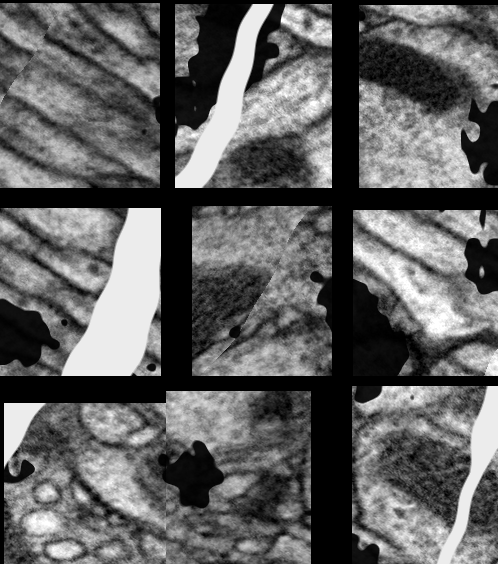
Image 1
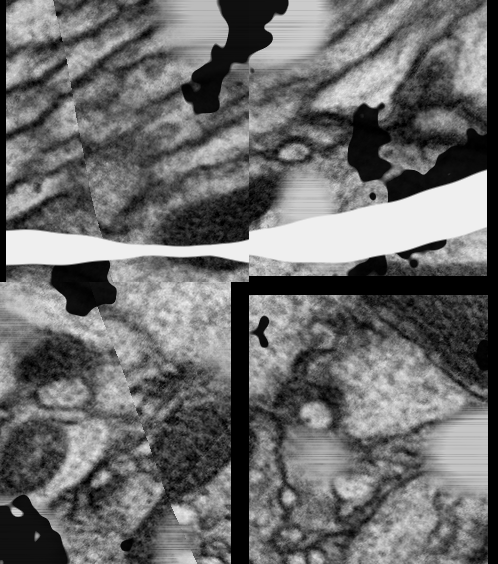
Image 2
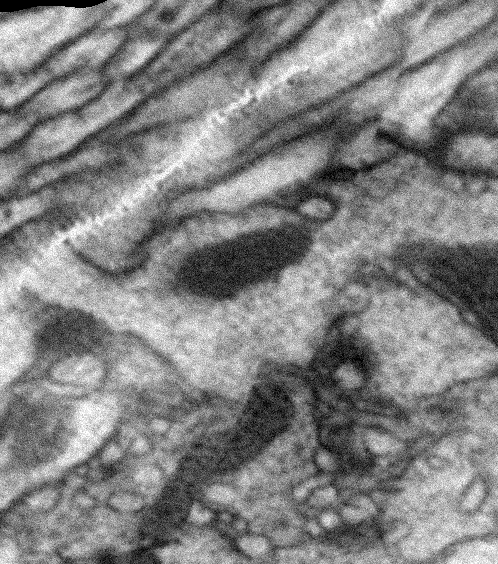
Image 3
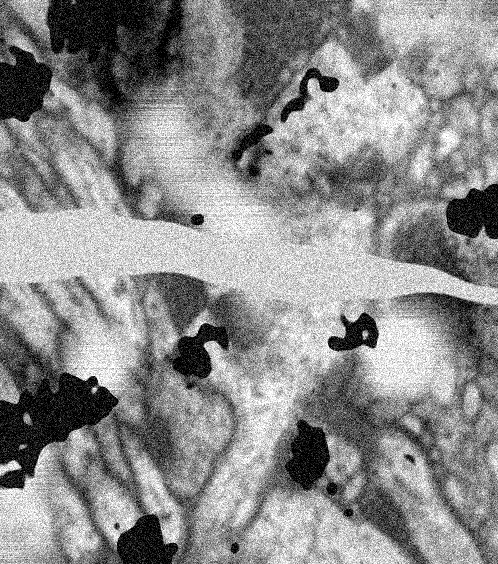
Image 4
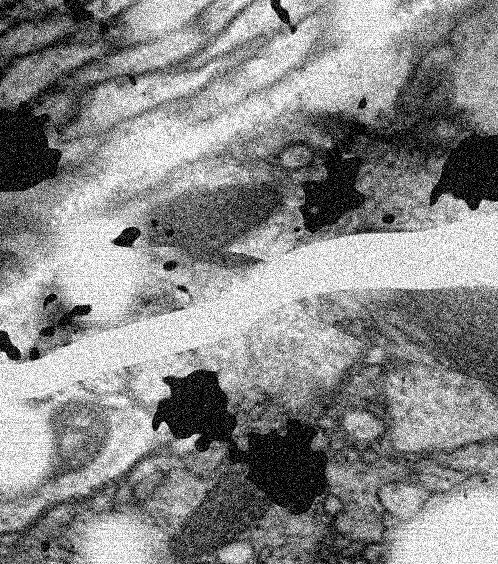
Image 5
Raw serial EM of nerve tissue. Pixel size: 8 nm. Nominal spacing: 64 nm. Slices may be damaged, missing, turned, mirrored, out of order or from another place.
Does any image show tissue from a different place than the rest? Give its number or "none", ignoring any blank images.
none

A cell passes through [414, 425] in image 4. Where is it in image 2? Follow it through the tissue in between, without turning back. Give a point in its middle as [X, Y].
[105, 478]

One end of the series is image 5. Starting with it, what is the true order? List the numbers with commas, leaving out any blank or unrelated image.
5, 2, 3, 1, 4

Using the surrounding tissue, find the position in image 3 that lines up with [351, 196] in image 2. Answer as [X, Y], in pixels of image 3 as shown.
[391, 219]

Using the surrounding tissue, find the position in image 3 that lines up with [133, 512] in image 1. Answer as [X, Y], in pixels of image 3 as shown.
[65, 460]

